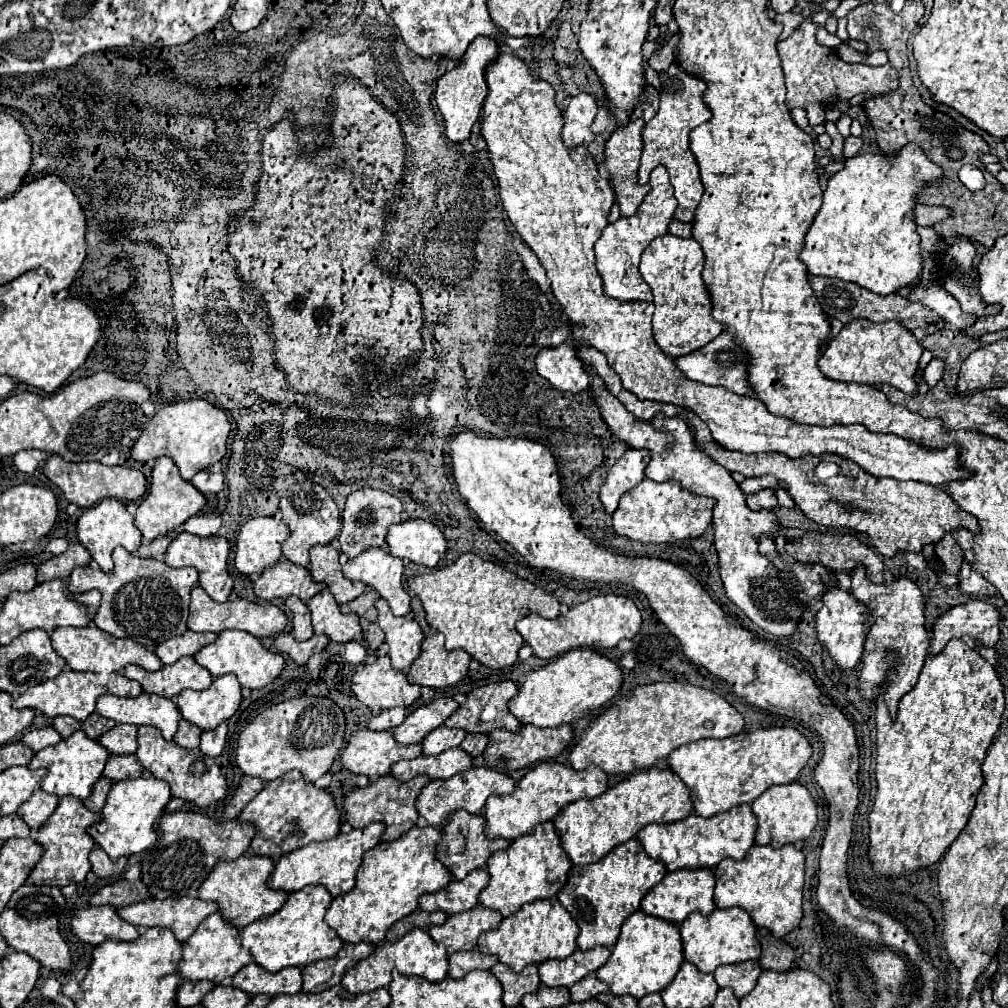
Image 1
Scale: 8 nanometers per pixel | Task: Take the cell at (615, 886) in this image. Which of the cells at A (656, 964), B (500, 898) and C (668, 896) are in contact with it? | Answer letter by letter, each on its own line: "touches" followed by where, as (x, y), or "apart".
A: touches (620, 928)
B: touches (566, 880)
C: touches (650, 889)

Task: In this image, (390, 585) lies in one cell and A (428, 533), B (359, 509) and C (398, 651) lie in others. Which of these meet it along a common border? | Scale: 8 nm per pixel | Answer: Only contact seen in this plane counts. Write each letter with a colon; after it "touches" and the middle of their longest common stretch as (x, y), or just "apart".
A: touches (395, 555)
B: touches (364, 550)
C: touches (390, 608)

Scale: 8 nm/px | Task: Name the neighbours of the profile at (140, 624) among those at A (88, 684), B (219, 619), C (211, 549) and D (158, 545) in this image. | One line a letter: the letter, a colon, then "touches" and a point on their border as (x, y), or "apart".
A: apart
B: touches (188, 606)
C: touches (184, 566)
D: touches (148, 557)

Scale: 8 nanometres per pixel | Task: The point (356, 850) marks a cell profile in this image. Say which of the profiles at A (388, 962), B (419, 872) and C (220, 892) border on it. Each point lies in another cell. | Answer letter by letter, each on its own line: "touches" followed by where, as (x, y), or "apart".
A: apart
B: touches (356, 870)
C: touches (271, 887)

